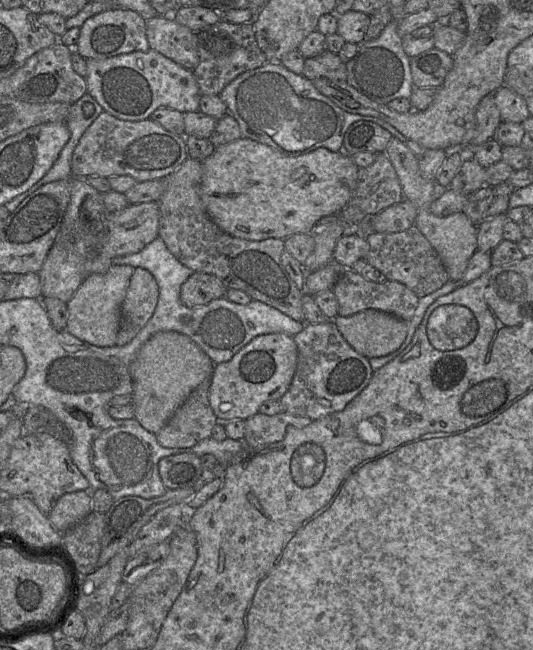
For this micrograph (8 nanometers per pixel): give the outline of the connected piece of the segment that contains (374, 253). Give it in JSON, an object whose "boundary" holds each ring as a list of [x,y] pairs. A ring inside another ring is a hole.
{"boundary":[[[413,225],[402,232],[369,232],[364,236],[368,250],[363,259],[386,280],[404,284],[417,297],[421,298],[434,292],[450,280],[441,257],[416,226]]]}

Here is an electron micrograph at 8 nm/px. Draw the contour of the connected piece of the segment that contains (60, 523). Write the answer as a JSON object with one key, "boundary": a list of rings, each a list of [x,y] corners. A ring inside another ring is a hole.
{"boundary":[[[89,490],[66,493],[54,504],[48,519],[56,530],[63,533],[92,511],[91,501]]]}

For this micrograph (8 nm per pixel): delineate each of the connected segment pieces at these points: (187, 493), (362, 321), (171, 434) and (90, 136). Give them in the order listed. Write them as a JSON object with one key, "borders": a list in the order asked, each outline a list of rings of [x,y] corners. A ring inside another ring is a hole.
{"borders":[[[[201,484],[185,488],[167,489],[163,495],[150,499],[138,496],[124,496],[114,500],[110,509],[105,513],[105,527],[101,538],[101,550],[97,567],[104,566],[119,551],[127,549],[139,529],[158,511],[168,506],[188,501],[194,496],[200,485]]],[[[367,309],[332,320],[347,343],[367,358],[383,357],[401,347],[407,336],[408,321]]],[[[211,377],[205,378],[177,408],[167,423],[157,432],[157,441],[166,448],[191,448],[211,437],[218,422],[210,403]]],[[[103,111],[81,137],[72,154],[75,178],[127,175],[137,182],[165,179],[189,158],[184,135],[172,133],[148,119],[126,121]]]]}

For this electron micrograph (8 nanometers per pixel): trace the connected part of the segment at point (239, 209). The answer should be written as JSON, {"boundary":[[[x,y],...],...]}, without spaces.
{"boundary":[[[239,138],[227,144],[216,147],[214,152],[202,162],[202,180],[200,184],[200,196],[204,209],[212,222],[223,232],[240,239],[260,241],[269,238],[286,239],[295,234],[311,233],[316,229],[316,224],[324,217],[339,213],[348,204],[353,202],[353,195],[358,179],[359,167],[352,157],[345,152],[333,152],[327,148],[318,148],[308,153],[289,155],[270,147],[267,144],[257,142],[249,138]]]}

